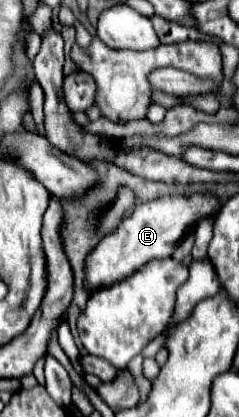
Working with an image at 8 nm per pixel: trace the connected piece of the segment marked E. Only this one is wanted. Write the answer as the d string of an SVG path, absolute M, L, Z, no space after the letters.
M165 196L159 200L151 200L139 204L131 216L127 216L115 232L105 236L87 256L85 256L85 290L93 292L95 288L111 286L119 280L137 272L139 266L147 264L147 260L161 260L173 254L175 246L183 238L185 230L195 226L201 218L213 216L219 210L219 202L213 196Z

